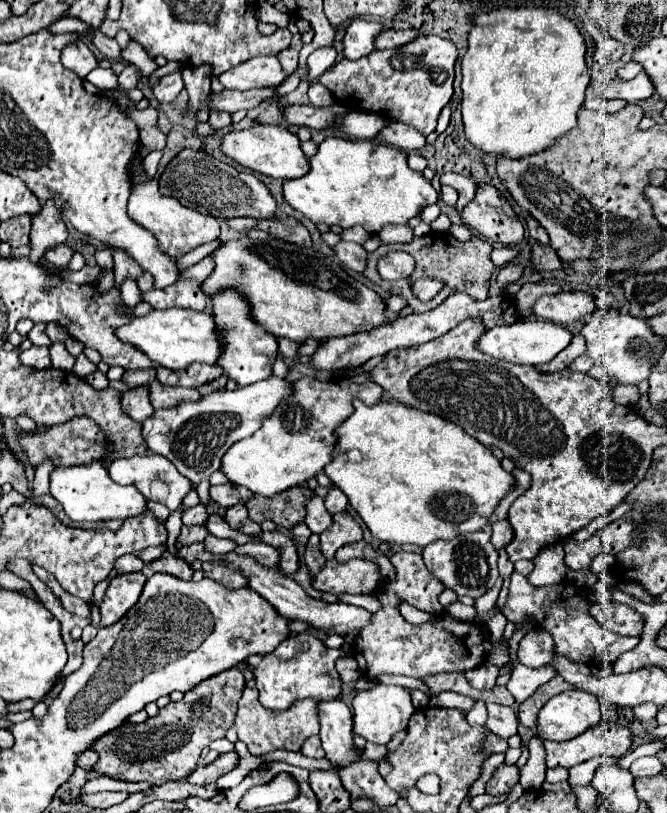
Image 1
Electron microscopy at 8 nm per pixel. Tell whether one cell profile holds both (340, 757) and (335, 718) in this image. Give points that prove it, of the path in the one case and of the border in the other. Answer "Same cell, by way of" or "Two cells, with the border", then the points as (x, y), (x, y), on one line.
Same cell, by way of (336, 738)

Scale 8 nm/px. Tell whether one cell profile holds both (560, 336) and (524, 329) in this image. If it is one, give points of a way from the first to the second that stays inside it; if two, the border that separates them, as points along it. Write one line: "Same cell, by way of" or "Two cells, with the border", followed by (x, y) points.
Same cell, by way of (542, 338)

